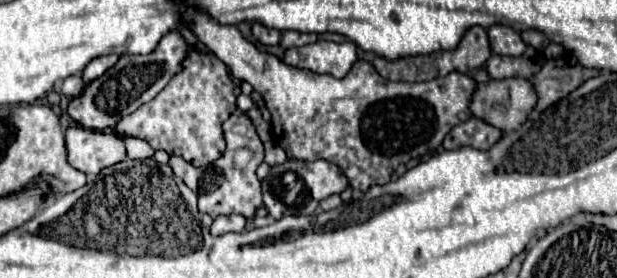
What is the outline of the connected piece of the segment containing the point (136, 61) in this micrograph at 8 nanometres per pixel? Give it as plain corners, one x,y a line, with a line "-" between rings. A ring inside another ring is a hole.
168,32
158,42
158,48
146,56
122,54
120,60
110,70
106,70
100,78
92,80
88,86
84,86
80,96
70,100
68,104
70,118
88,130
96,132
114,130
116,124
122,120
122,116
136,112
144,102
150,102
168,84
168,80
180,70
186,52
188,44
184,42
184,38
176,32

